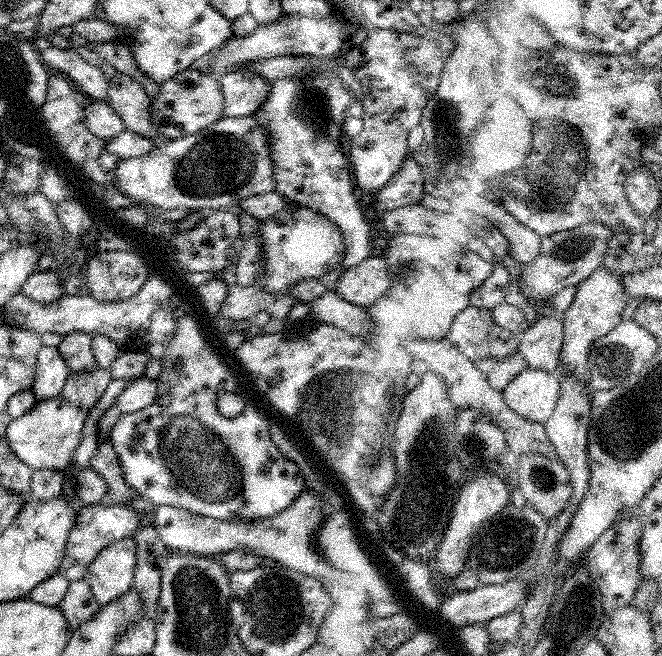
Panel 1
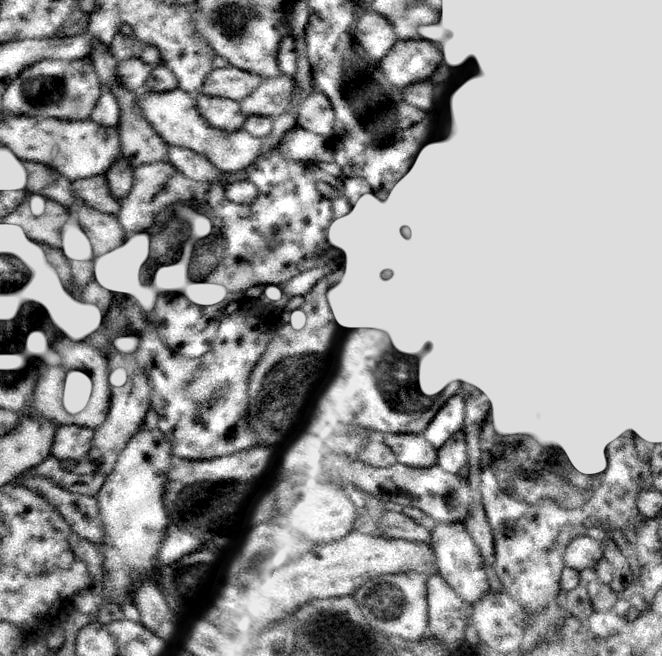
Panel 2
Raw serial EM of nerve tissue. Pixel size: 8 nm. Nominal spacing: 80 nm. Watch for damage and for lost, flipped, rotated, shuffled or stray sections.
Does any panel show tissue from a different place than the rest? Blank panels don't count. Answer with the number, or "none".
none

